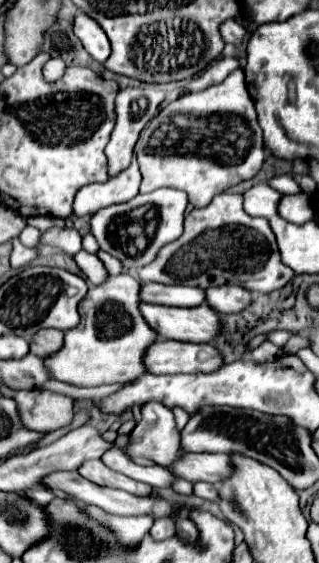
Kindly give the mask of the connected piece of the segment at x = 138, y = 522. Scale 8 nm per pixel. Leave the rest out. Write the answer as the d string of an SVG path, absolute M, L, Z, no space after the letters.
M79 503L83 507L85 513L89 513L93 519L101 521L107 529L115 531L117 533L117 539L123 543L123 545L137 545L141 543L143 535L153 527L155 519L153 515L137 515L137 517L117 517L117 515L109 515L105 511L101 511L99 507L93 507L93 505L85 505L85 503Z

